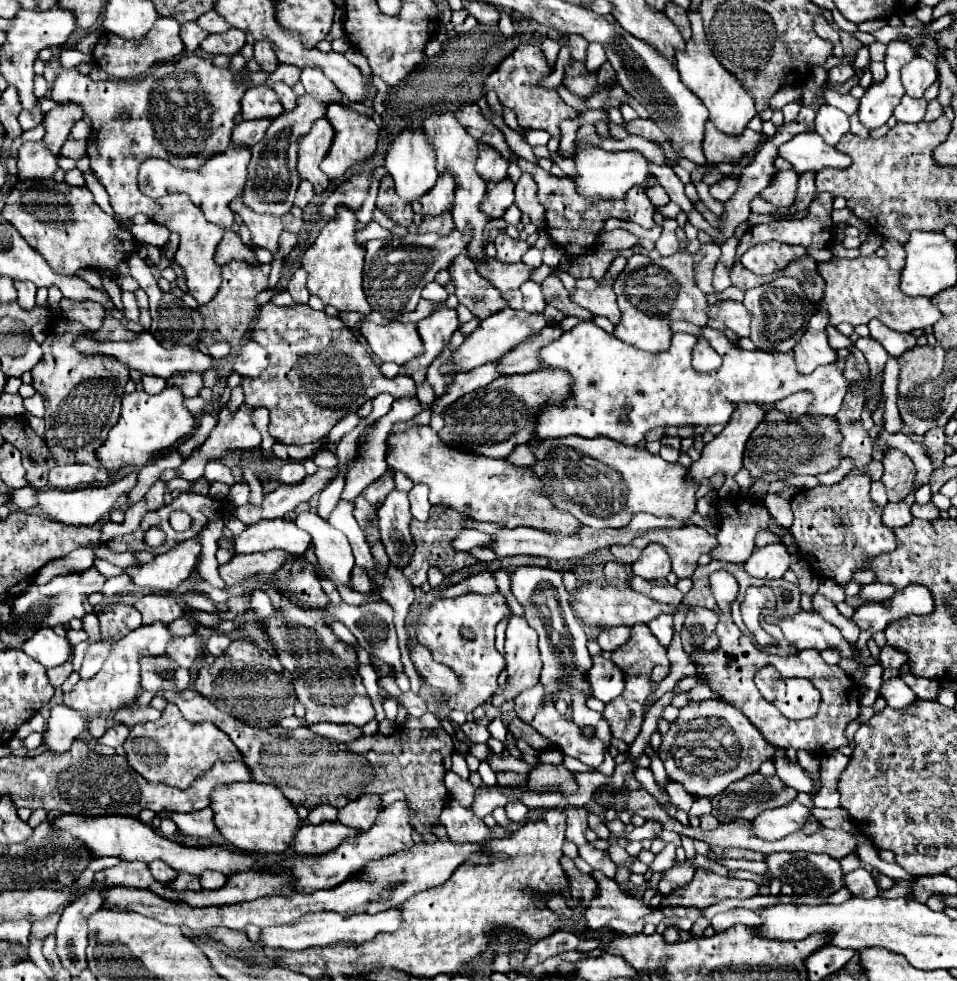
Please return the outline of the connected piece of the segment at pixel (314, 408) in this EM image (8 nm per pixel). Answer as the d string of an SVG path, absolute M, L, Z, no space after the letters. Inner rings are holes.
M267 302L261 306L261 316L251 332L251 338L267 348L269 368L263 370L257 380L243 378L245 402L251 406L265 406L271 412L269 434L283 444L321 440L345 414L359 410L363 402L381 392L389 392L395 400L417 398L417 384L413 378L403 374L385 378L339 316L329 316L307 304L285 308ZM291 414L295 418L291 418Z

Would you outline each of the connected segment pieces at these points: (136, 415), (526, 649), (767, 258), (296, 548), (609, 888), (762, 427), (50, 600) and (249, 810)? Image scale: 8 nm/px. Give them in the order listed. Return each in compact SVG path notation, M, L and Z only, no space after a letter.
M167 386L159 394L147 394L145 390L135 390L123 396L123 410L119 422L111 428L105 444L97 450L99 460L109 472L121 466L145 466L153 456L173 448L179 440L193 434L197 418L185 408L183 392L177 386Z
M511 616L505 638L505 660L509 672L509 684L505 688L507 700L513 700L519 692L539 682L541 660L537 648L537 634L523 616Z
M767 242L749 248L741 256L741 264L755 274L771 274L785 268L793 258L803 254L803 246L783 246L783 242Z
M275 518L275 520L261 520L255 526L249 526L239 534L235 540L221 538L217 542L223 550L235 550L235 554L251 554L251 552L263 552L281 548L289 554L301 556L305 548L309 546L311 536L303 530L299 530L291 520Z
M593 870L591 878L599 884L595 898L591 900L591 906L585 910L585 918L591 924L591 928L607 926L611 918L621 918L627 922L635 922L649 914L649 906L645 906L641 900L635 900L615 884L615 880L607 878L603 872Z
M773 408L765 414L763 422L753 430L751 438L747 440L745 448L745 468L751 472L753 478L763 478L773 482L775 478L789 478L795 474L823 474L831 472L841 464L839 454L841 434L837 430L835 416L801 416L789 418L785 412Z
M85 570L81 574L69 574L69 576L59 576L53 578L49 584L39 586L39 584L31 584L29 590L25 590L19 598L15 598L13 608L11 608L11 616L15 620L17 626L29 622L33 626L51 626L51 624L67 624L67 620L71 618L83 618L85 610L83 610L83 600L93 594L93 592L101 592L105 578L97 572L97 570Z
M259 782L223 784L211 792L211 800L215 824L235 848L259 854L285 854L285 850L291 850L301 820L295 806L291 806L277 786Z

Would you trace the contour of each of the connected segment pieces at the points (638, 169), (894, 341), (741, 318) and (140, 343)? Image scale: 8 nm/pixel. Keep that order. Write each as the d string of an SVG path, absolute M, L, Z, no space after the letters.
M583 146L577 148L575 152L575 164L577 164L577 192L597 198L623 198L625 192L633 186L643 186L649 180L649 162L647 158L637 152L637 150L627 150L627 152L607 152L595 146Z
M871 320L867 326L871 330L871 336L877 342L881 342L883 348L895 358L899 358L905 350L911 350L917 344L917 338L913 334L891 330L889 326L883 326L883 322L879 322L879 320Z
M715 302L707 308L707 316L725 322L725 326L731 328L737 336L751 334L751 314L747 314L747 308L741 302Z
M141 332L139 340L135 342L97 342L97 340L91 340L91 338L77 338L75 342L75 348L83 354L107 354L107 356L113 356L121 362L125 362L127 366L131 366L133 370L141 370L143 374L153 374L153 376L159 376L159 378L169 378L177 372L205 372L211 368L213 364L213 358L199 352L197 348L193 346L173 346L169 350L165 350L149 332Z

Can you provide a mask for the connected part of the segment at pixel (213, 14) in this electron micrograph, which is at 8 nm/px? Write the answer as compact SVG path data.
M209 10L207 14L203 14L197 22L199 22L209 34L213 34L213 32L223 32L223 30L231 28L231 26L225 22L225 18L219 16L215 10Z

